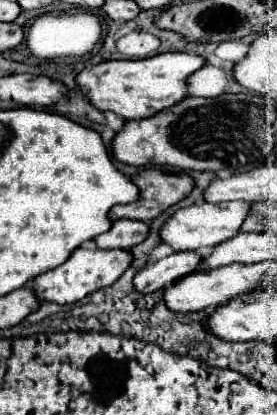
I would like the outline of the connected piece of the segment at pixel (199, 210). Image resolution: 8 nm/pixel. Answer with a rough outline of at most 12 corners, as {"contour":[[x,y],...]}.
{"contour":[[250,202],[194,204],[162,228],[176,252],[240,232]]}

